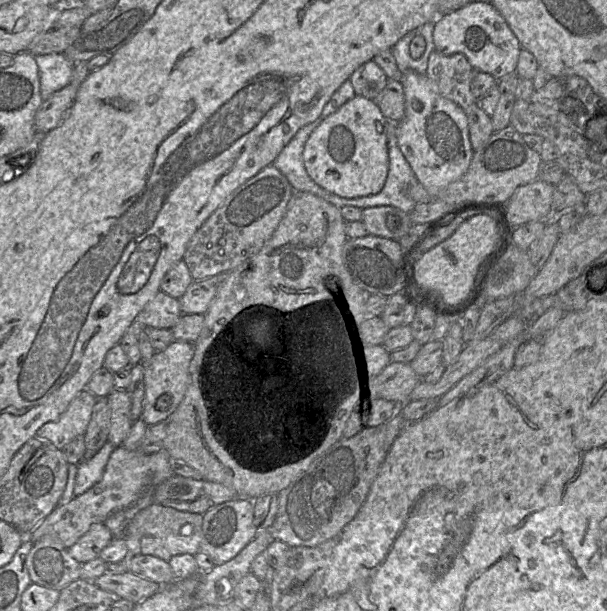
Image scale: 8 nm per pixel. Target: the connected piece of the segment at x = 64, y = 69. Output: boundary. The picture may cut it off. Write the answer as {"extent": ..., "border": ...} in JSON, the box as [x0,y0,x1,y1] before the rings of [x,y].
{"extent":[33,53,74,101],"border":[[[64,53],[33,56],[39,70],[40,93],[43,101],[71,83],[74,62]]]}

